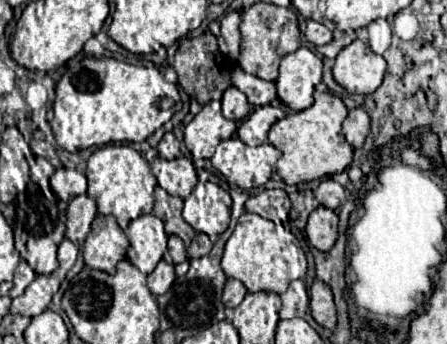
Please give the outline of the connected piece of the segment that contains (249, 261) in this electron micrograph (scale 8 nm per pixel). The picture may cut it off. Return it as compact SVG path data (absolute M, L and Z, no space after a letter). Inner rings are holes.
M243 214L231 234L231 238L225 244L225 252L221 258L221 268L229 278L241 280L249 292L275 292L275 294L283 294L285 288L297 278L305 278L307 272L307 258L301 250L301 245L295 235L291 233L291 221L289 218L289 226L287 230L279 228L277 224L273 224L271 220L265 220L257 214Z

